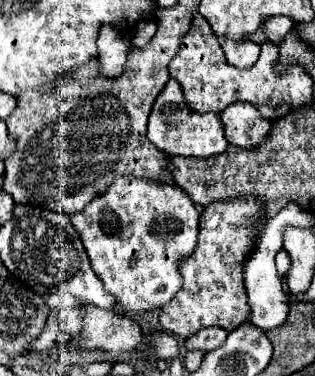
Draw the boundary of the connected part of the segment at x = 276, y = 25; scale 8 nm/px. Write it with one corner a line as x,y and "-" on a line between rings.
275,16
271,20
265,22
263,26
263,32
267,34
267,38
273,42
273,44
281,44
283,36
293,28
293,20
289,20
287,16

